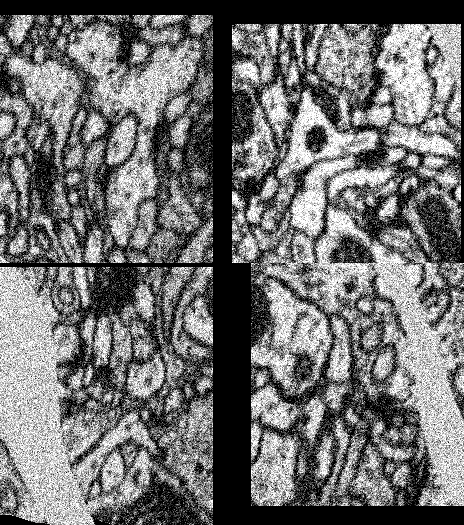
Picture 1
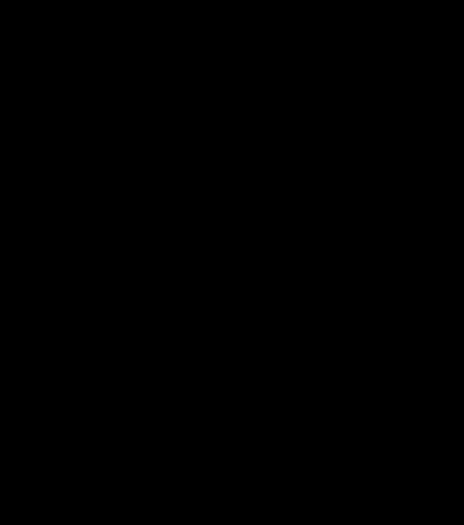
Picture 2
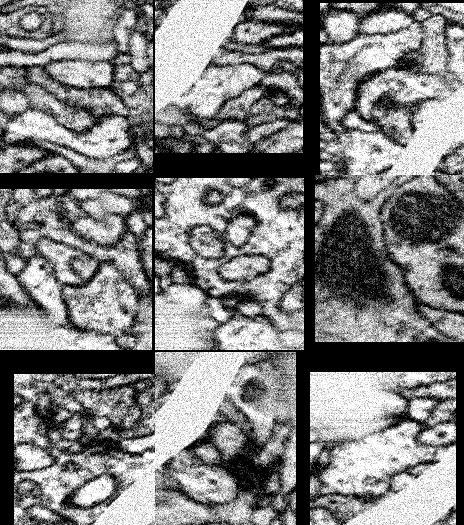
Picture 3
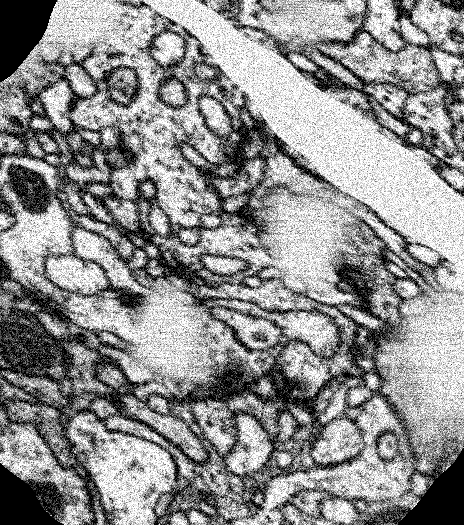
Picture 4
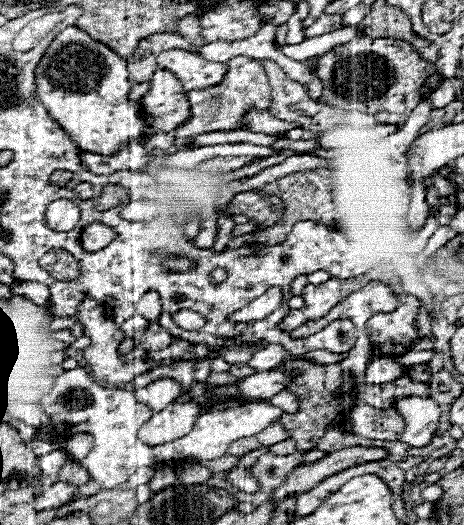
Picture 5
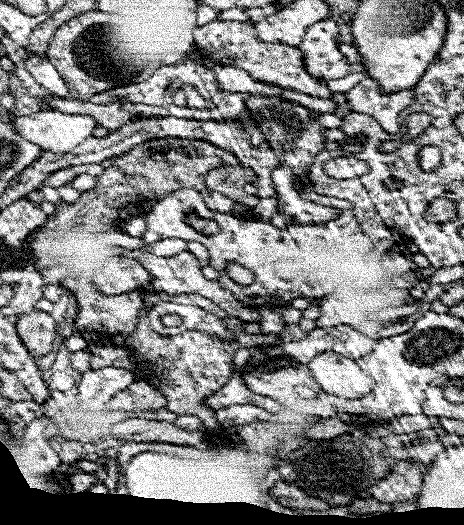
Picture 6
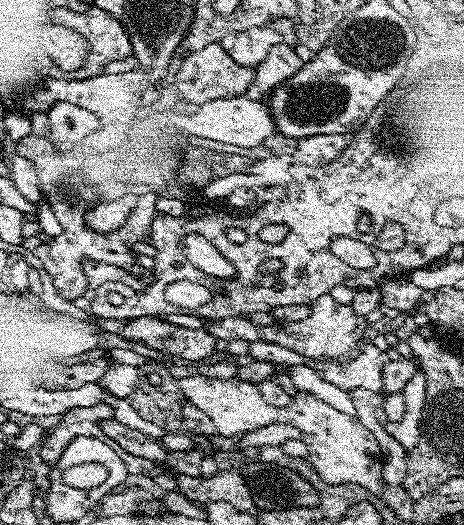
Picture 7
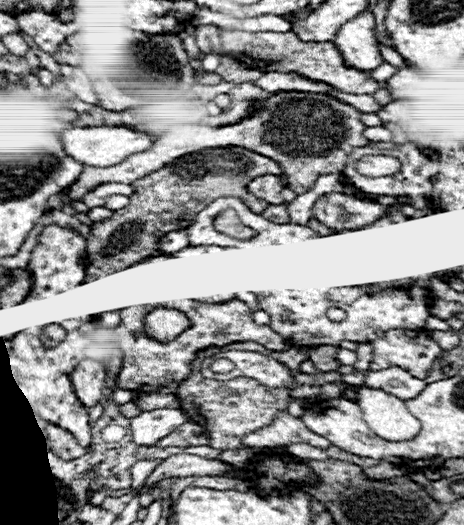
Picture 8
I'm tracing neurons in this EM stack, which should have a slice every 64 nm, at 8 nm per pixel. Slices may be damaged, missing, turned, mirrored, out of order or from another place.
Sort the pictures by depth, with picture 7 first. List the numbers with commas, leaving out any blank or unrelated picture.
7, 3, 1, 5, 4, 6, 8

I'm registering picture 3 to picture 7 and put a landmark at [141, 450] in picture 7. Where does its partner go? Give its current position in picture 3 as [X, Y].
[282, 145]

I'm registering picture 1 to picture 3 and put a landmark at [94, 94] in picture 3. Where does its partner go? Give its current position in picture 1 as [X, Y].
[116, 361]

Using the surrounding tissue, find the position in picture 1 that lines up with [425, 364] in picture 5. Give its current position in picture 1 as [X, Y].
[96, 381]

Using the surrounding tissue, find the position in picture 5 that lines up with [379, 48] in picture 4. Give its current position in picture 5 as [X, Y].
[206, 90]

